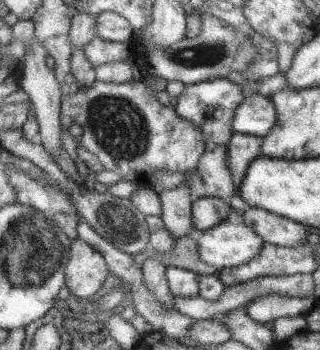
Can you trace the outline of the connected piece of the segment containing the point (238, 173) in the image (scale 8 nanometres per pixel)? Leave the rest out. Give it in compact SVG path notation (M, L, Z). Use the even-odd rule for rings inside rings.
M236 133L230 138L228 145L228 165L232 173L234 185L240 190L240 181L244 181L244 175L248 166L262 153L263 137Z

